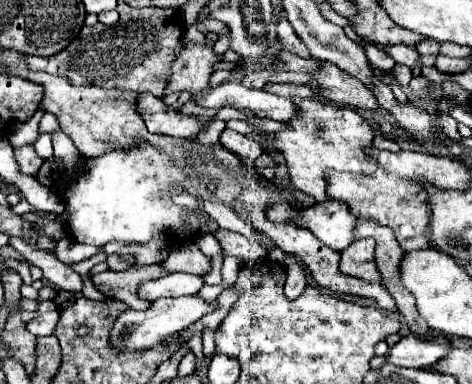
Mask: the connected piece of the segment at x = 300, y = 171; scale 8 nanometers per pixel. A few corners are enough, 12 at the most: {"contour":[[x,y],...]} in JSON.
{"contour":[[319,97],[275,133],[295,189],[325,201],[327,171],[365,175],[373,129]]}

